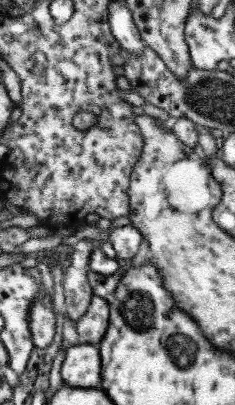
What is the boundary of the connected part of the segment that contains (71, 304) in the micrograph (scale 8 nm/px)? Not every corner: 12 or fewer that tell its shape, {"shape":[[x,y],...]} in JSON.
{"shape":[[87,238],[71,247],[63,268],[67,318],[75,325],[92,297]]}

